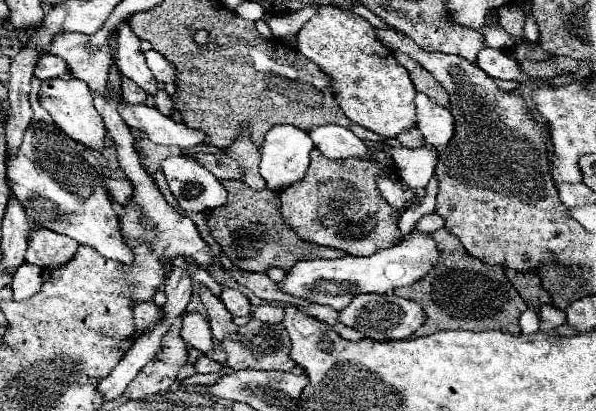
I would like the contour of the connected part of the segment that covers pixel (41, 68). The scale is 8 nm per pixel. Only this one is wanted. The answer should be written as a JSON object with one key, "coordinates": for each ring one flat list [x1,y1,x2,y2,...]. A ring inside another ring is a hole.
{"coordinates":[[41,55,37,65,35,65,35,77,45,81,51,77,65,77,67,75,67,65,63,59,57,59,55,55]]}

